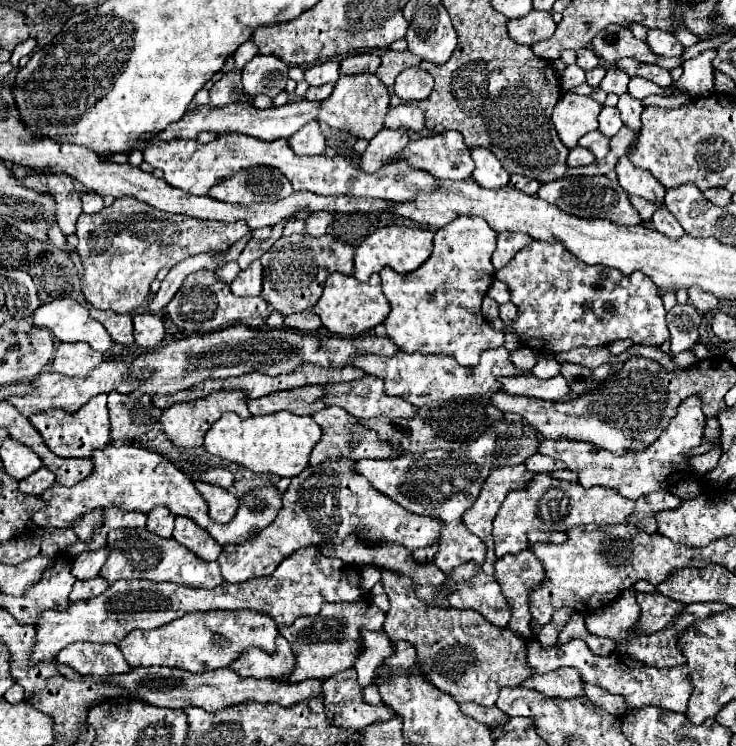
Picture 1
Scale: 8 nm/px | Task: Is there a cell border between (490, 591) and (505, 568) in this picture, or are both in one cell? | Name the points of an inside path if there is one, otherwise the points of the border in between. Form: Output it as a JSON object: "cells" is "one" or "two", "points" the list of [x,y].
{"cells":"two","points":[[495,578],[495,581],[497,581],[497,583],[502,587],[502,592],[506,597],[507,603],[511,606],[512,609],[512,615],[507,627]]}

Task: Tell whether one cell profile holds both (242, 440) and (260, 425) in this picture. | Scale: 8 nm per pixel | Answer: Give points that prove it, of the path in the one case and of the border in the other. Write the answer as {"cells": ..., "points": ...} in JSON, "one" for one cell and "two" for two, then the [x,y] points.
{"cells":"one","points":[[250,434]]}

